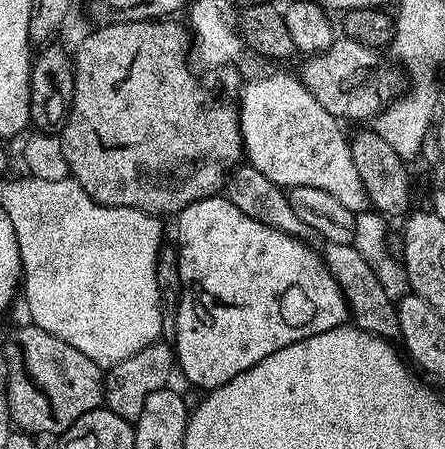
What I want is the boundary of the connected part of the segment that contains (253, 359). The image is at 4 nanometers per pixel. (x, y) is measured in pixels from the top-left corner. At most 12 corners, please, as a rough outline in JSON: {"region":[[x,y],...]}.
{"region":[[224,195],[175,214],[174,352],[222,387],[348,305]]}

